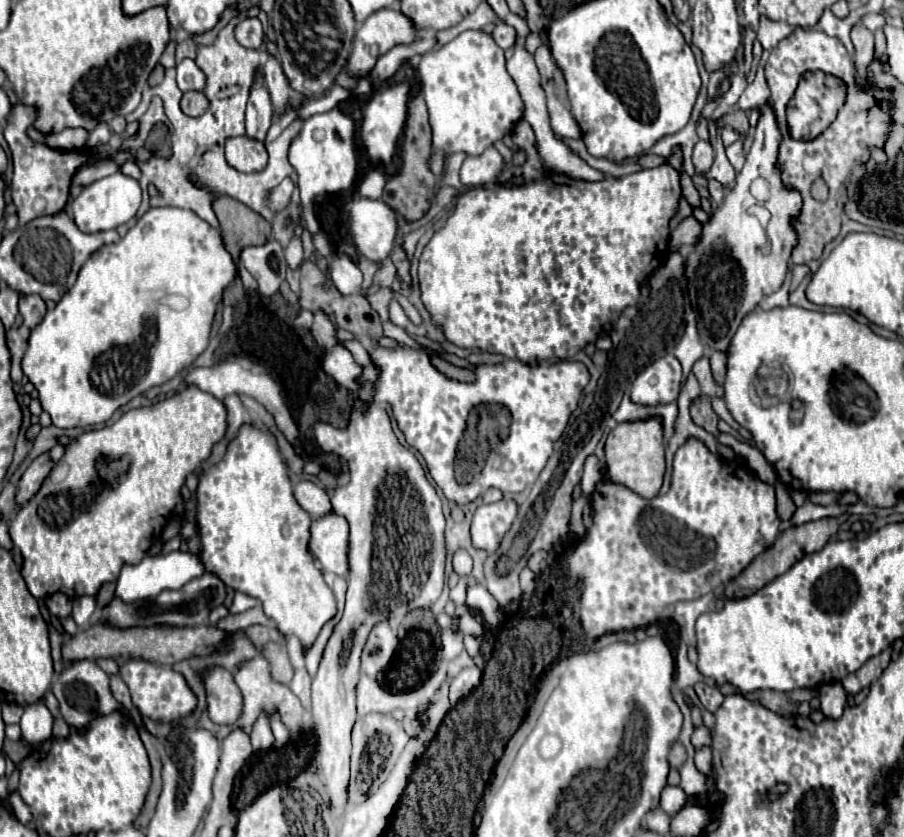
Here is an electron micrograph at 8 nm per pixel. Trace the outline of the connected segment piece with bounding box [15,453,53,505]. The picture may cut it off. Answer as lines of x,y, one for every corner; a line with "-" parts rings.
47,453
33,459
33,463
27,467
27,471
21,475
21,479
17,483
17,491
15,491
17,505
25,505
39,491
39,487
43,485
45,477
51,471
51,467
53,467
53,461
47,457

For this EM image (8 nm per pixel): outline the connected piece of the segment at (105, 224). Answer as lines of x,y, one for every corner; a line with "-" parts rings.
121,171
103,177
87,187
83,187
83,191
79,193
79,197
73,201
71,209
73,209
73,219
77,223
77,227
83,233
97,233
97,231
107,231
107,229
115,229
121,223
127,223
135,217
137,209
141,205
141,187
139,181
133,177
123,175

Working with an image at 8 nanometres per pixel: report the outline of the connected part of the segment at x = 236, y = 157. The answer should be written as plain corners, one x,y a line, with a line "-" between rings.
247,135
231,137
225,145
225,157
231,167
243,173
263,171
267,167
267,149
261,141
253,141

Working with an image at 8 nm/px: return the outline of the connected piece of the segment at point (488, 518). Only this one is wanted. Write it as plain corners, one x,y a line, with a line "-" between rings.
501,499
497,503
477,507
471,523
473,545
485,549
487,553
493,553
499,547
501,537
509,531
515,515
517,505
511,499

